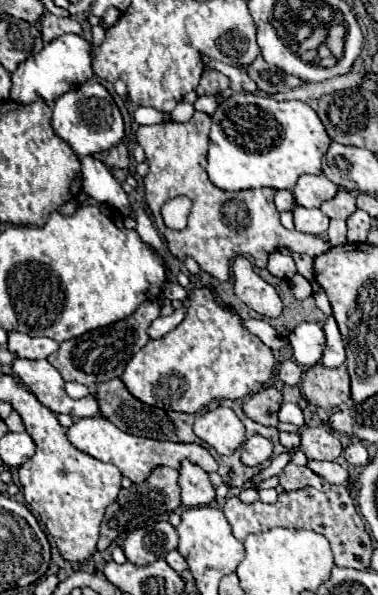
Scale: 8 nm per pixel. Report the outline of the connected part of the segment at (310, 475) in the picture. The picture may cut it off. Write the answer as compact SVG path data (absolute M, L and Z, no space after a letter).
M288 464L284 468L284 472L280 474L280 484L284 490L298 490L298 488L306 488L306 486L312 486L316 490L322 490L326 492L330 488L330 484L320 478L318 474L314 474L312 470L308 470L306 466L296 466L296 464Z

